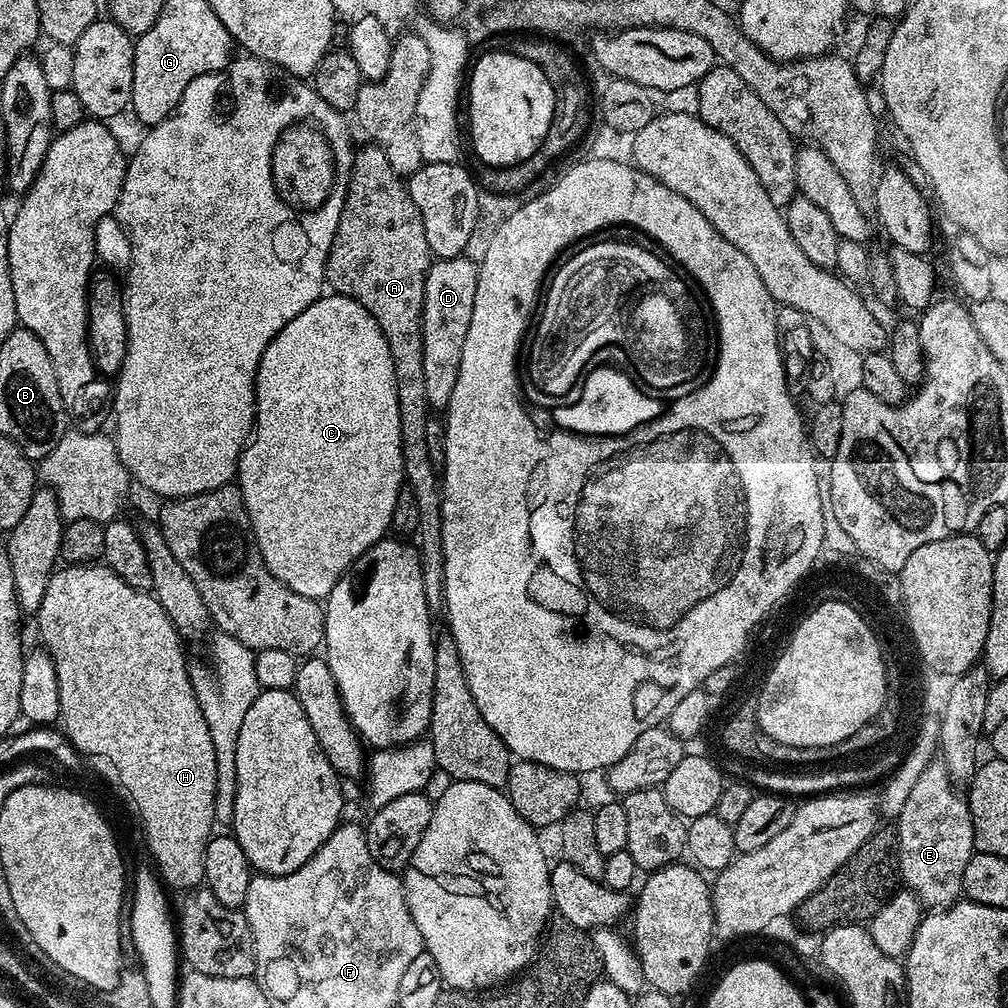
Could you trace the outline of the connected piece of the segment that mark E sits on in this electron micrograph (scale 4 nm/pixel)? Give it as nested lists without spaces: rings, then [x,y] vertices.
[[[931,762],[918,775],[895,825],[900,843],[899,879],[905,889],[916,893],[921,905],[928,910],[946,908],[961,899],[964,890],[962,874],[966,874],[966,862],[970,862],[974,851],[974,826],[968,802],[961,793],[959,796],[956,792],[959,791],[957,785],[952,783],[948,765],[943,762]]]

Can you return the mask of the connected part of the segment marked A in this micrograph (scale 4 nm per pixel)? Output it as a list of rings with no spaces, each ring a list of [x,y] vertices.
[[[365,143],[365,148],[352,158],[352,177],[348,183],[348,196],[334,234],[334,242],[328,251],[324,271],[327,287],[333,293],[358,301],[378,322],[386,342],[390,346],[390,358],[394,358],[394,378],[398,386],[398,414],[402,422],[402,446],[404,447],[404,479],[407,487],[414,490],[418,504],[428,504],[442,494],[442,480],[430,463],[430,450],[426,447],[426,422],[430,409],[426,398],[426,374],[422,371],[422,310],[426,274],[434,257],[426,242],[426,230],[422,230],[422,214],[408,193],[408,185],[390,166],[386,154],[375,144]]]

